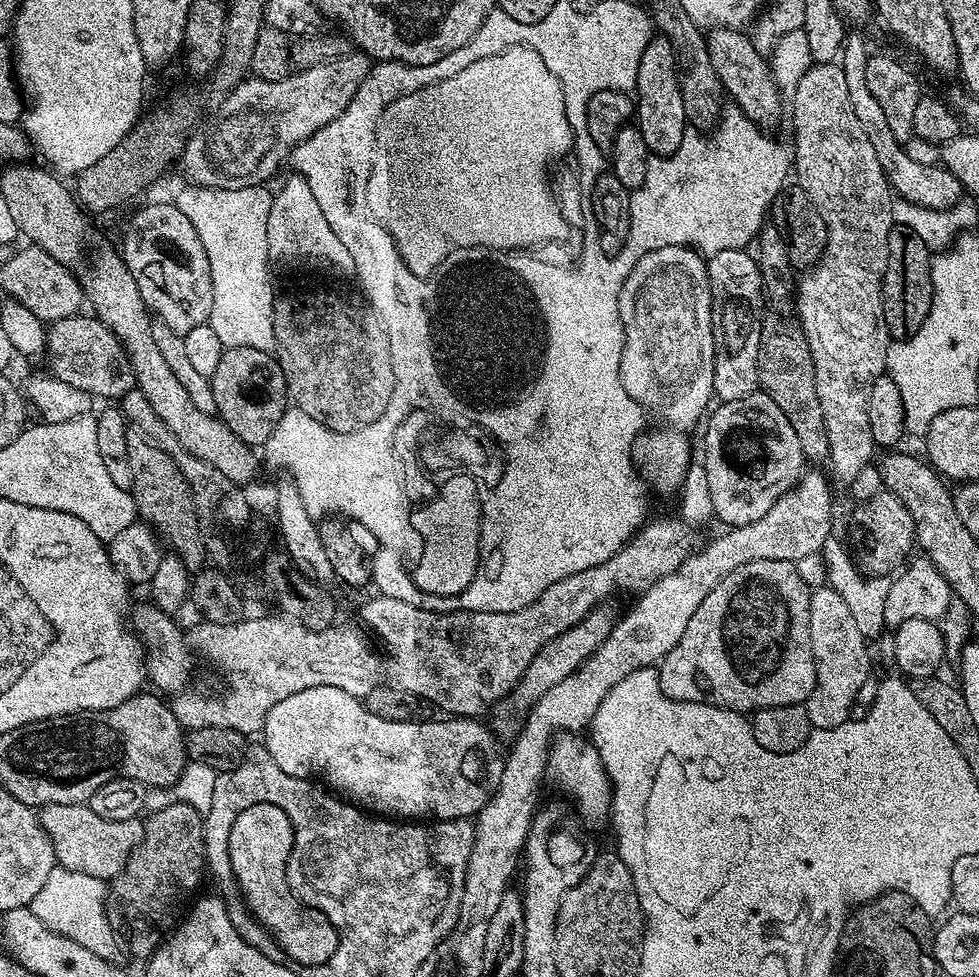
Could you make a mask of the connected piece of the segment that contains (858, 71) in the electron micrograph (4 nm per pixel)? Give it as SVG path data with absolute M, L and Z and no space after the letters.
M849 35L842 47L842 67L846 74L846 90L850 90L850 106L854 106L854 115L866 130L866 138L870 138L870 146L874 146L874 154L878 154L878 166L882 166L888 186L900 198L922 198L929 208L944 209L954 207L962 200L960 179L948 168L936 164L923 164L915 160L908 152L903 152L901 141L890 134L890 126L886 126L886 114L874 94L870 94L870 86L866 86L866 62L870 55L868 44L860 36Z

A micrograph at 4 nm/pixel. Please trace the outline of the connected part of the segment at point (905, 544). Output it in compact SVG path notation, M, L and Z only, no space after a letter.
M887 490L877 493L870 502L860 502L855 507L852 512L852 544L856 547L855 559L859 567L864 567L869 577L895 573L913 555L912 548L914 552L916 544L916 524L910 510L906 510L904 503Z

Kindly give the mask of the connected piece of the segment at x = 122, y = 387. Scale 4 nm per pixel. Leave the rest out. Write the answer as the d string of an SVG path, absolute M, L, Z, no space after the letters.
M77 314L67 316L55 321L46 332L46 356L52 359L52 372L57 381L76 387L80 391L88 392L93 398L99 396L109 396L109 401L119 401L121 396L135 385L136 379L132 373L132 367L128 361L126 350L118 342L118 338L104 325L101 320L97 320L95 315Z

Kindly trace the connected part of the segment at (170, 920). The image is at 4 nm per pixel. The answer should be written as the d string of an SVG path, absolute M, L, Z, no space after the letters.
M185 802L168 804L164 808L165 816L156 812L144 820L144 837L132 851L131 858L106 888L106 911L108 921L117 937L128 939L128 948L136 956L147 958L164 943L172 929L180 923L186 909L197 895L196 887L206 873L206 849L204 847L204 818L198 809Z

